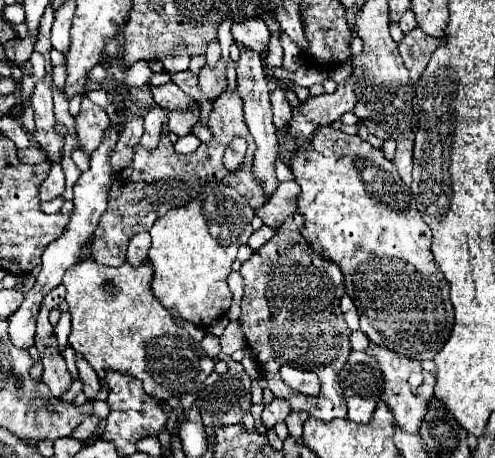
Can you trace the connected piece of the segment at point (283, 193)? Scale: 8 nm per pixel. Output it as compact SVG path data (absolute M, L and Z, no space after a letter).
M295 181L280 182L269 202L257 210L257 216L263 220L265 226L273 230L281 228L285 218L297 210L295 208L297 194L299 194L299 186L295 186Z

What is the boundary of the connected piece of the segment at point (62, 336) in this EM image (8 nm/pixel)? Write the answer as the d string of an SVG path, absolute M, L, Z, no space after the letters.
M63 312L61 318L59 318L59 322L57 322L57 326L55 326L55 332L53 332L55 338L57 338L57 346L59 346L61 356L63 356L63 350L67 346L69 332L71 332L71 314L69 312Z

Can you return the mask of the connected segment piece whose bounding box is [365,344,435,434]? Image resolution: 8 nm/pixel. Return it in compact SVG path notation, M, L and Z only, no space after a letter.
M369 344L365 352L369 356L375 356L375 360L379 362L379 368L383 372L383 382L385 382L381 398L391 408L391 412L395 416L395 422L405 432L417 434L419 426L421 426L421 418L427 412L427 404L433 398L433 388L435 388L433 374L425 372L421 368L419 360L413 360L413 358L407 358L407 356L399 356L399 354L391 352L391 350L387 350L387 348L379 348L377 344Z

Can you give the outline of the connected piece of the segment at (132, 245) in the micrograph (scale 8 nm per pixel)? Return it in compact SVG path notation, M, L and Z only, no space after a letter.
M139 232L129 240L129 250L127 250L127 262L133 266L139 266L145 262L147 252L151 246L151 236L149 232Z

